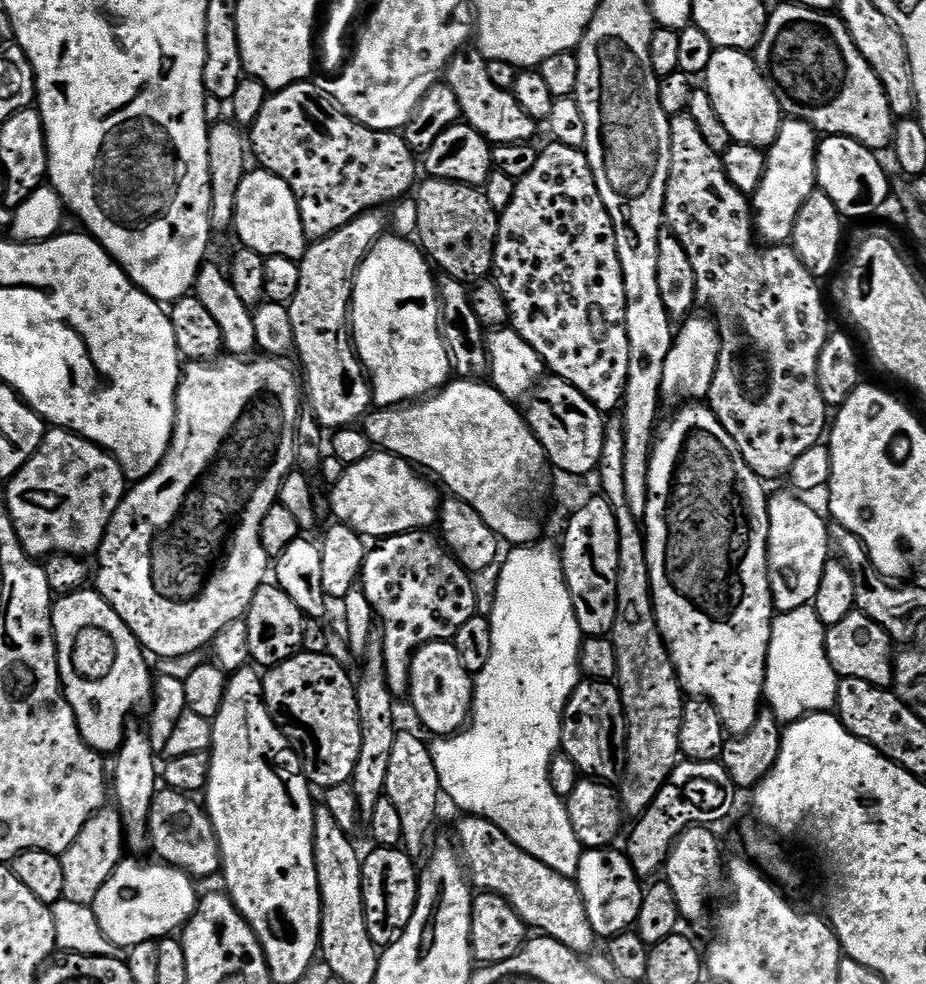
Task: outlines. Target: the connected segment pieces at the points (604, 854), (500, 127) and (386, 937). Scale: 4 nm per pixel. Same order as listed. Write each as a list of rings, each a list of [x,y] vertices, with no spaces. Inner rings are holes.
[[[590,846],[587,847],[579,858],[578,870],[574,877],[585,904],[587,917],[595,929],[597,937],[613,938],[618,933],[629,929],[638,918],[638,910],[641,907],[644,888],[640,877],[637,875],[630,863],[627,853],[623,850],[616,850],[614,846]]]
[[[478,50],[468,51],[457,52],[454,61],[454,72],[456,68],[454,87],[463,123],[478,130],[478,134],[485,136],[489,144],[493,146],[512,143],[526,144],[535,141],[537,121],[531,120],[526,114],[526,110],[522,110],[522,106],[518,106],[512,91],[494,86],[489,77],[488,61],[485,60],[484,55]]]
[[[375,845],[372,848],[368,854],[365,853],[362,860],[364,913],[372,940],[378,946],[386,946],[413,914],[419,888],[419,871],[415,868],[413,860],[397,845]]]

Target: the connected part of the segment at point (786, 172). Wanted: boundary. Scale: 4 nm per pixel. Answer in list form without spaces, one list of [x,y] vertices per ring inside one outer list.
[[[781,119],[778,138],[774,138],[774,142],[766,149],[762,182],[750,196],[754,231],[765,245],[784,246],[791,241],[802,202],[806,202],[806,198],[817,191],[817,143],[818,135],[806,121]]]

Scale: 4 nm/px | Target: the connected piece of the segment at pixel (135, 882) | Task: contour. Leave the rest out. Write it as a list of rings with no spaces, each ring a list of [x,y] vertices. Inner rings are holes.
[[[144,858],[132,859],[136,860],[124,860],[109,871],[91,903],[102,934],[119,946],[152,942],[183,929],[198,903],[193,877],[183,869],[163,862],[147,864],[140,860]]]

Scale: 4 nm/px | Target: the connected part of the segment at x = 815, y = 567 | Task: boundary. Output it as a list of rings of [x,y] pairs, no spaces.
[[[791,491],[788,492],[780,492],[777,496],[772,494],[768,497],[768,517],[770,518],[768,577],[772,591],[772,606],[777,613],[807,608],[815,601],[818,586],[822,586],[824,568],[830,559],[830,553],[828,553],[829,521],[827,519],[824,521],[804,501],[807,499]]]

